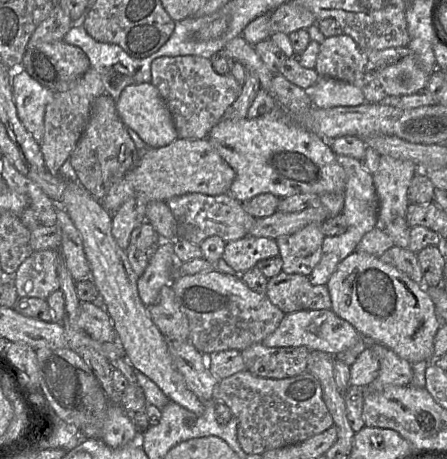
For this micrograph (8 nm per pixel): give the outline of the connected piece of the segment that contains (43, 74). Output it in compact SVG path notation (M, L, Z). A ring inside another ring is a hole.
M64 40L27 46L21 67L51 91L64 91L91 66L77 46Z

